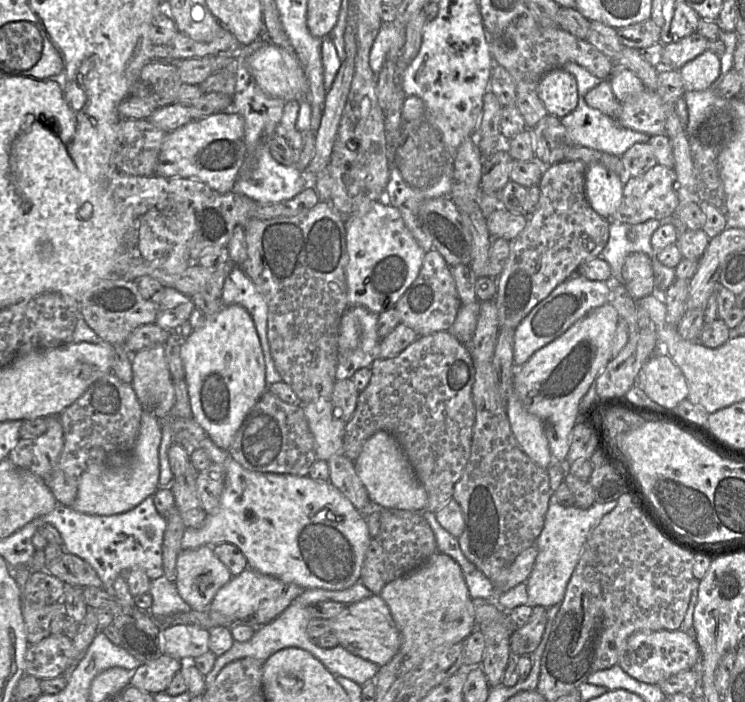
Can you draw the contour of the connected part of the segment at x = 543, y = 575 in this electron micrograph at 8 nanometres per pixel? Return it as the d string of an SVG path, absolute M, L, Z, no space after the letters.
M555 493L551 494L543 529L535 541L538 550L536 561L530 576L525 582L528 592L528 606L532 608L534 606L550 608L562 602L566 587L578 564L590 531L616 505L617 501L610 501L607 503L595 502L587 509L580 509L575 506L564 507L559 504Z

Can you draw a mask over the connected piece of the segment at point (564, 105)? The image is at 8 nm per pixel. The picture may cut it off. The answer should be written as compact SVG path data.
M564 67L546 73L539 81L537 94L548 114L563 118L578 104L578 87L575 77Z

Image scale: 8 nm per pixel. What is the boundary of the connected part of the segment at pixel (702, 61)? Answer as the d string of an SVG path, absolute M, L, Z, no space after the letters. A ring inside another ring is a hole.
M706 50L678 71L682 76L686 92L705 90L719 78L721 60L719 56Z

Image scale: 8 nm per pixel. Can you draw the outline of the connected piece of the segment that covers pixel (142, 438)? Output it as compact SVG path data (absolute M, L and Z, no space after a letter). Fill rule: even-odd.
M149 410L142 412L140 429L129 453L113 453L106 461L92 461L82 473L71 508L91 515L114 515L136 507L159 488L159 446L161 423Z

